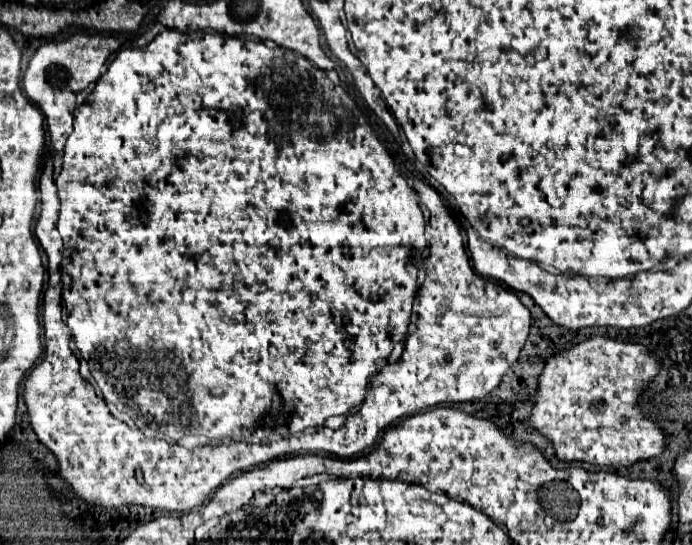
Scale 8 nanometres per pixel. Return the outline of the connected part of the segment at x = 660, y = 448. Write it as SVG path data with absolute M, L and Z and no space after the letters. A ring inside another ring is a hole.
M592 336L568 350L548 356L538 378L530 426L550 440L560 462L592 462L602 466L632 466L660 456L666 448L662 426L640 412L638 398L660 372L660 358L642 344L622 342L606 336Z

